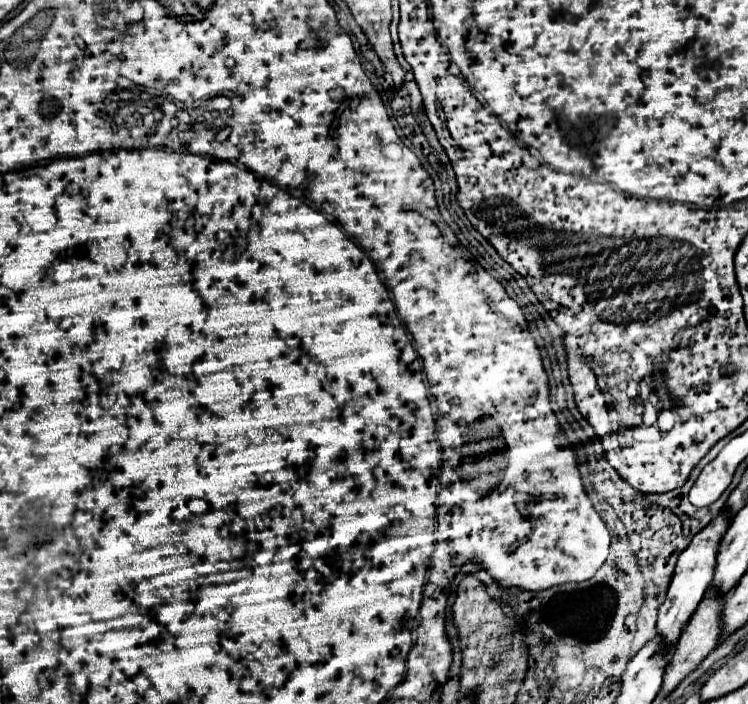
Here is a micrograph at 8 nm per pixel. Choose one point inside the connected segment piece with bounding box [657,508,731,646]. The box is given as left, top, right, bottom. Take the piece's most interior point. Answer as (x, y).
(695, 568)

